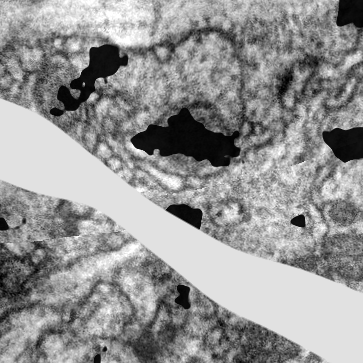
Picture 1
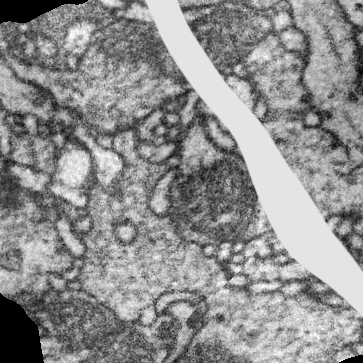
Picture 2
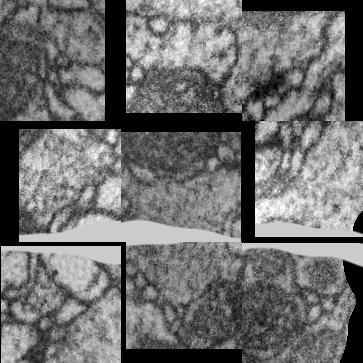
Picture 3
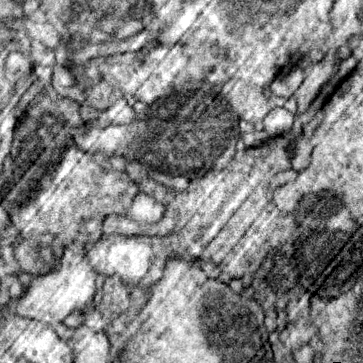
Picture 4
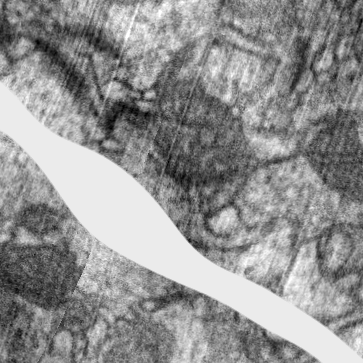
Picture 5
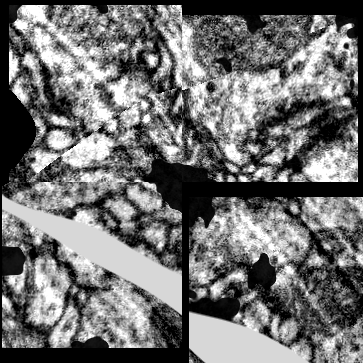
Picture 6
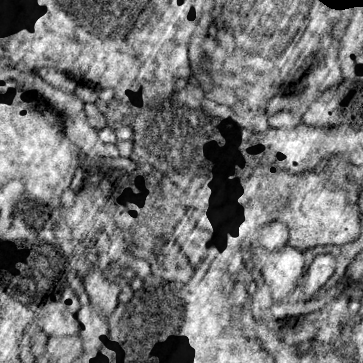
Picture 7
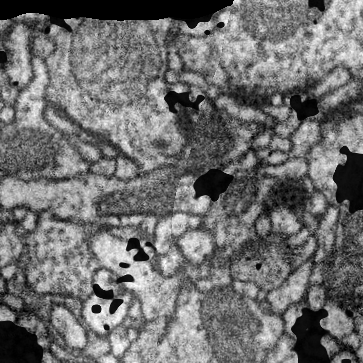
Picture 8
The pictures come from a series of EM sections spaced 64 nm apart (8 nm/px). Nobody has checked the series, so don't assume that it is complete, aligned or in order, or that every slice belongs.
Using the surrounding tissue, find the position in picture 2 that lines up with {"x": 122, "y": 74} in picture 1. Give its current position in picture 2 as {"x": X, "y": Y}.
{"x": 278, "y": 91}

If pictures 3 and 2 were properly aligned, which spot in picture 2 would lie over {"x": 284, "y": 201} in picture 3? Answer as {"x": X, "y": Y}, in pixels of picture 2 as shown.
{"x": 222, "y": 297}

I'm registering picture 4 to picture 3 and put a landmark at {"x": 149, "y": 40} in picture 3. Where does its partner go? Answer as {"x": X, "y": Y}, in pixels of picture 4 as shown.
{"x": 144, "y": 73}

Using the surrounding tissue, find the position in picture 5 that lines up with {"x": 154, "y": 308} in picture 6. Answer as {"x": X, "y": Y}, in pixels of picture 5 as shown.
{"x": 173, "y": 325}

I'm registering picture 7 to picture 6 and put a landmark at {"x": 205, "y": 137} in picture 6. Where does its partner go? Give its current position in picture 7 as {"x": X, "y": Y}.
{"x": 152, "y": 106}

